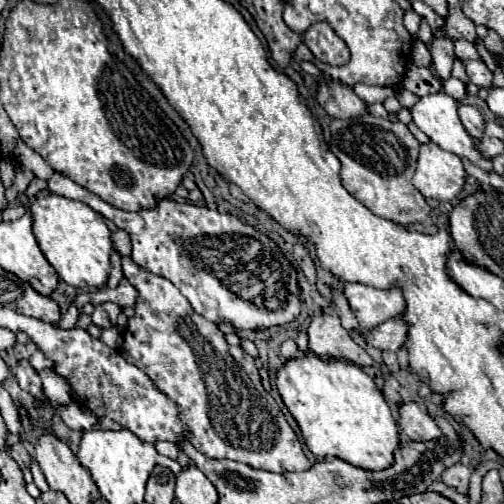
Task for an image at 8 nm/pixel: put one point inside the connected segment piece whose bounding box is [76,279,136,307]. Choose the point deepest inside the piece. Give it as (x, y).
(124, 295)

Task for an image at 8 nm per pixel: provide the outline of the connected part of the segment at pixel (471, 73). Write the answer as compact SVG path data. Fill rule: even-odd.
M470 59L464 63L466 65L466 73L468 73L468 79L478 85L478 87L484 87L484 89L490 89L492 87L492 71L480 61L480 59Z

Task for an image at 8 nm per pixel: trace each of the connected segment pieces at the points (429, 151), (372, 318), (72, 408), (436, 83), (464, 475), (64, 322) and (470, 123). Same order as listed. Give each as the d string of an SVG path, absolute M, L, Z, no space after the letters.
M436 143L420 147L418 169L414 173L414 187L424 195L438 201L454 199L464 185L466 171L460 157L440 149Z
M346 283L344 295L366 331L404 313L404 295L400 287L382 291L364 283Z
M74 401L70 405L60 405L56 411L62 417L62 421L74 431L80 431L80 429L88 431L98 425L98 417L92 415L84 405L74 403Z
M410 65L404 73L404 81L402 81L404 89L412 91L418 97L424 95L432 95L432 93L440 93L444 87L444 81L432 71L432 67L418 67L418 65Z
M462 463L448 467L442 473L442 481L454 489L458 489L460 493L468 493L468 479L470 479L470 469Z
M70 303L68 311L62 315L58 327L62 327L62 329L72 329L72 327L76 325L76 321L78 321L78 309L76 309L76 303Z
M460 105L458 115L460 115L460 121L462 121L464 129L468 131L468 135L472 139L480 139L482 131L484 131L484 119L482 119L480 111L472 105Z

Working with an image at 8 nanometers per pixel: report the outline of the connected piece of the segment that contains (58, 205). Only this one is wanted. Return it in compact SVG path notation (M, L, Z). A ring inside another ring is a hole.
M48 193L30 205L30 215L34 237L62 281L80 289L100 287L106 283L110 273L110 251L114 245L110 239L112 233L100 213L94 213L94 209L80 201Z

